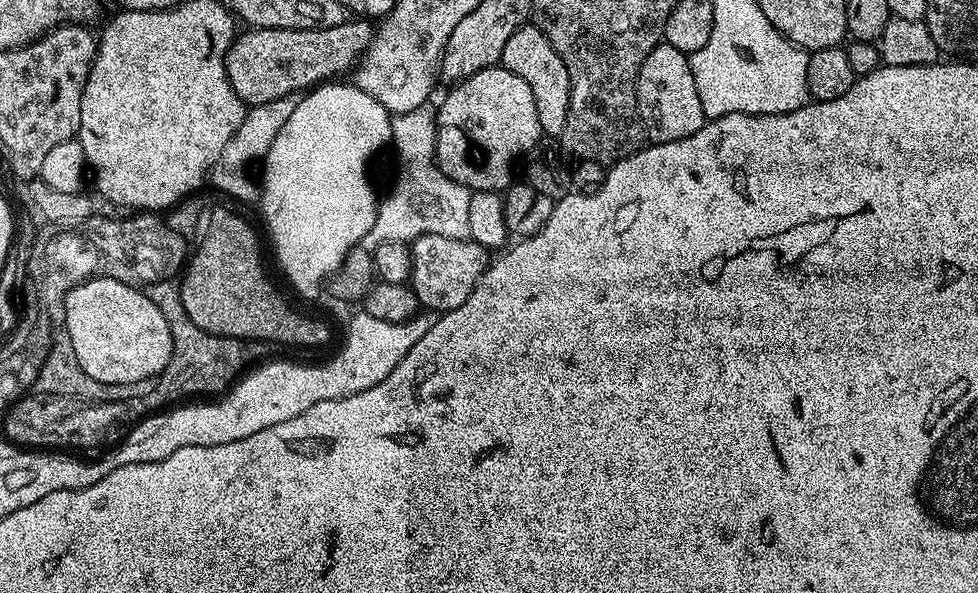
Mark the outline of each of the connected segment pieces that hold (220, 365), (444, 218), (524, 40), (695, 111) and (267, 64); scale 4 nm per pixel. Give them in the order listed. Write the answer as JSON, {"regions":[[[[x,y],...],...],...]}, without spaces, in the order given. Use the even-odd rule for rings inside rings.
{"regions":[[[[175,279],[149,284],[146,291],[150,302],[154,302],[158,310],[162,310],[162,315],[168,319],[172,339],[170,362],[160,373],[156,389],[145,395],[148,400],[148,414],[163,409],[172,401],[180,402],[185,398],[203,397],[200,396],[203,392],[223,393],[231,388],[242,374],[247,373],[253,365],[267,357],[264,355],[270,351],[270,348],[263,340],[239,340],[233,336],[219,336],[194,326],[194,322],[190,322],[186,314],[186,306],[182,306],[180,285]],[[167,400],[172,401],[167,402]]],[[[425,106],[392,116],[390,149],[396,155],[396,173],[388,197],[379,201],[374,226],[363,235],[359,247],[373,252],[382,242],[410,244],[420,235],[442,234],[442,238],[467,240],[470,237],[471,188],[454,182],[440,172],[436,162],[436,114]]],[[[529,22],[506,41],[502,46],[500,64],[510,74],[518,74],[526,86],[530,86],[530,94],[534,94],[534,107],[538,110],[538,126],[541,133],[548,138],[559,138],[566,126],[566,114],[570,110],[570,74],[566,70],[566,62],[558,58],[558,50],[550,46],[550,38],[536,28],[535,23]]],[[[661,42],[646,54],[646,62],[642,62],[636,79],[636,105],[640,121],[644,123],[645,137],[653,144],[678,142],[702,130],[706,113],[702,110],[702,102],[698,102],[694,74],[685,52]]],[[[349,18],[342,22],[342,26],[314,30],[244,30],[228,48],[228,57],[224,60],[226,74],[230,78],[230,86],[234,86],[234,94],[238,94],[238,98],[242,98],[246,106],[274,102],[274,98],[304,94],[325,82],[335,81],[343,77],[340,76],[343,72],[351,73],[356,67],[356,61],[370,46],[373,35],[373,25],[364,18]]]]}

